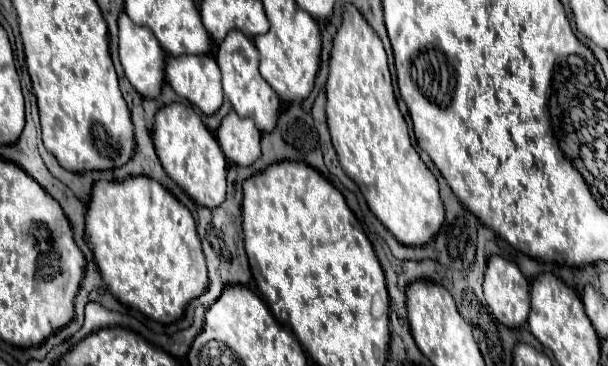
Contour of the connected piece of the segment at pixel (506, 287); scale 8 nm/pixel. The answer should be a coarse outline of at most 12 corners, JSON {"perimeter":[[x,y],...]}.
{"perimeter":[[491,255],[485,301],[507,327],[529,315],[529,281]]}

